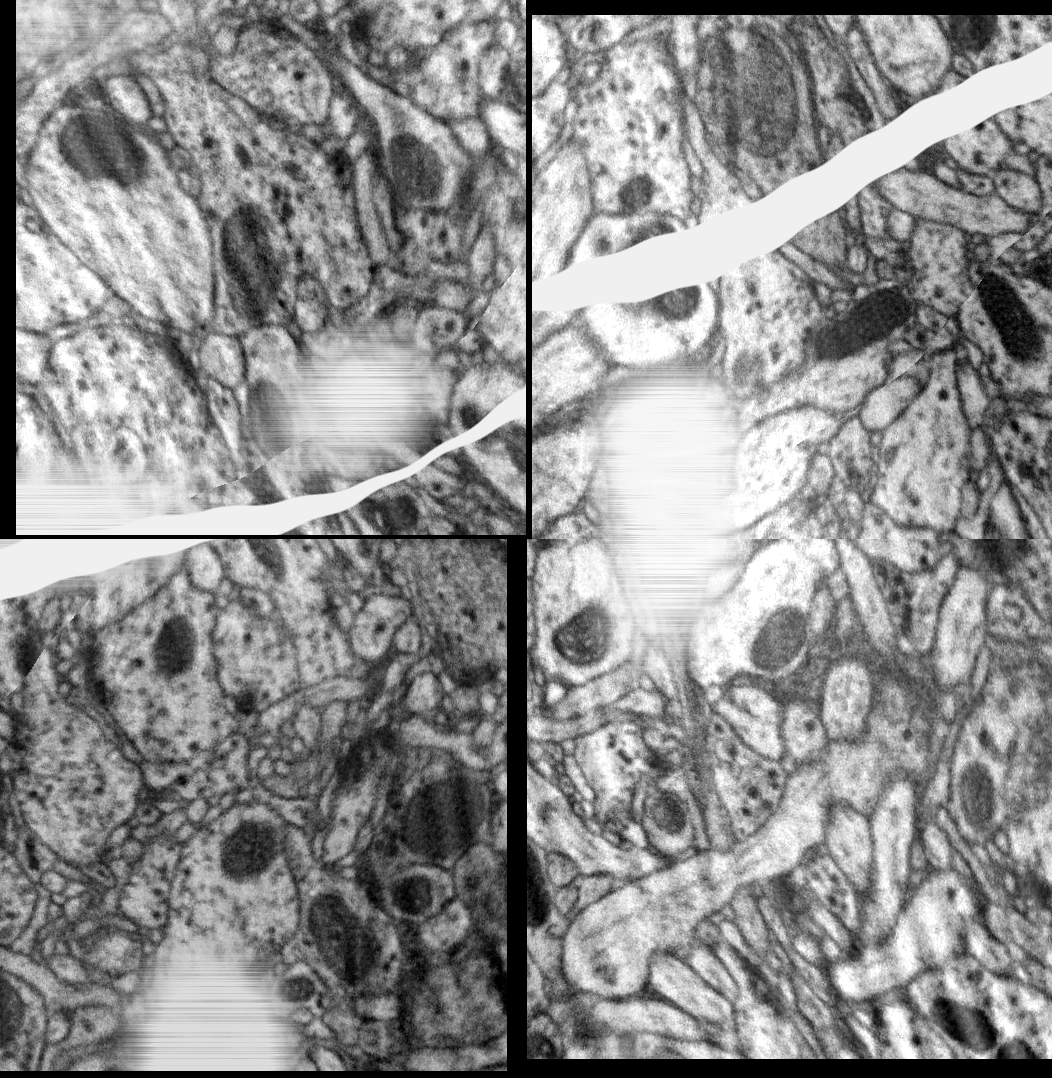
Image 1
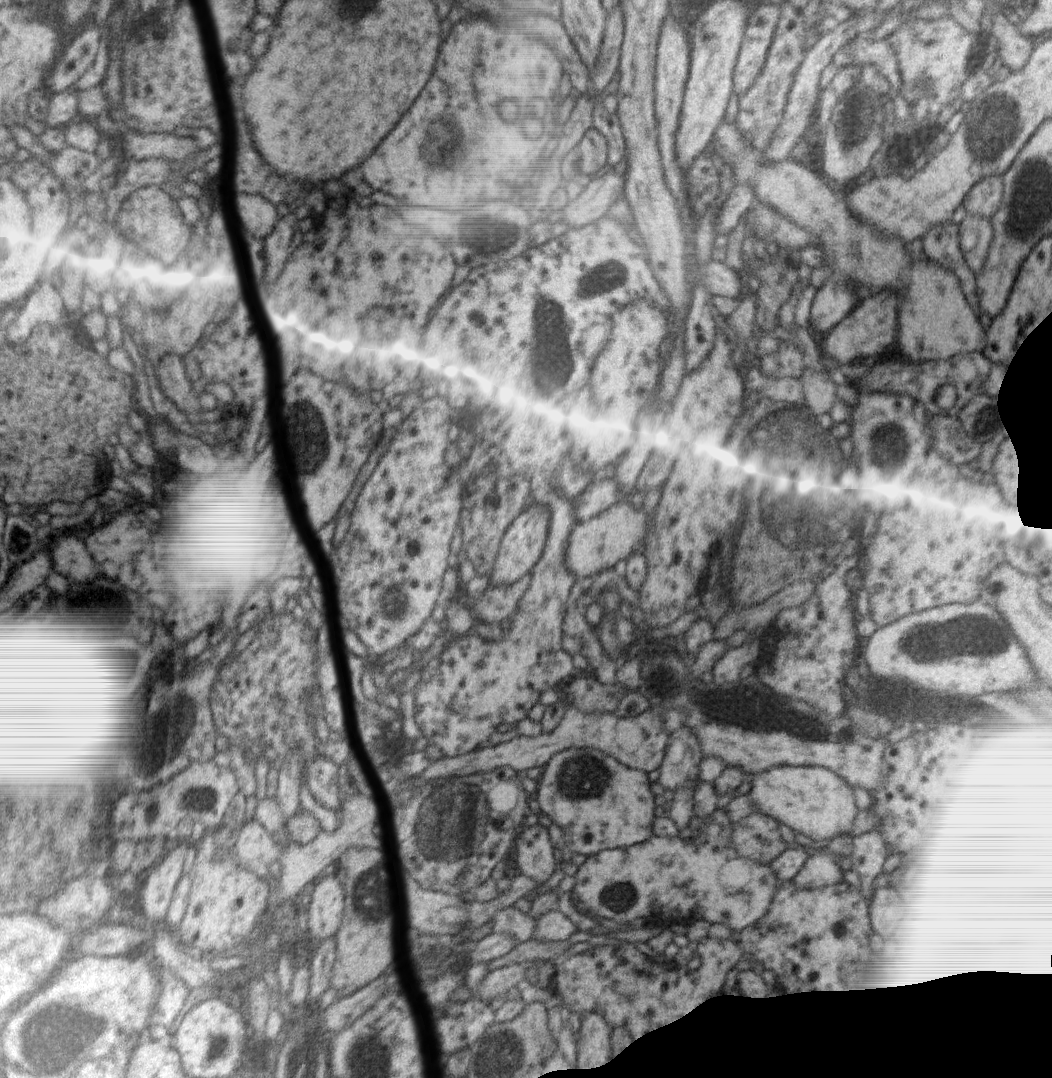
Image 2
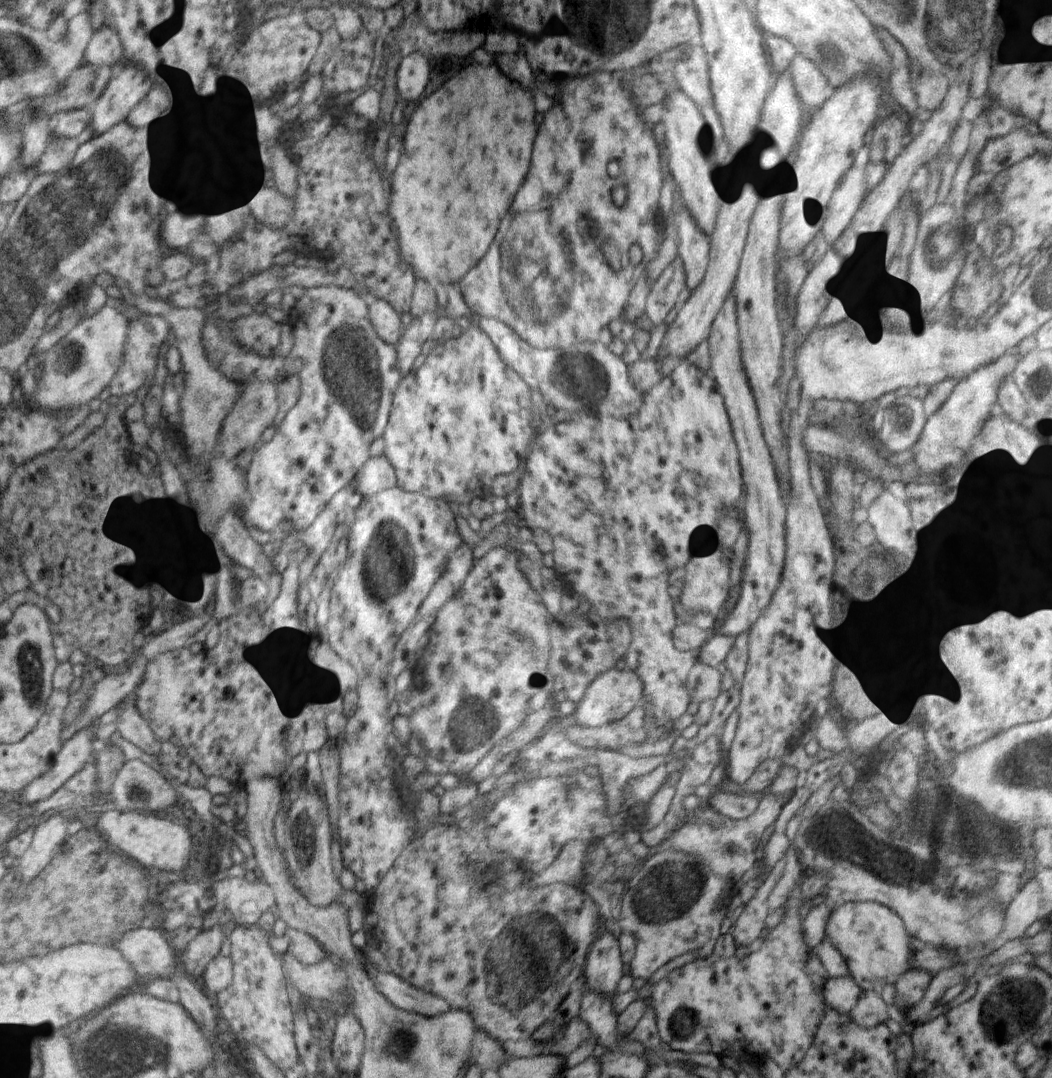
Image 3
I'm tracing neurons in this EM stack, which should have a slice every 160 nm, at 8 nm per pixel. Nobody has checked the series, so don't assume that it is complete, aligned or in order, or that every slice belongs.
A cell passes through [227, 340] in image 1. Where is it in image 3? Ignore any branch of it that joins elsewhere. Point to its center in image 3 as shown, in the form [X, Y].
[387, 322]

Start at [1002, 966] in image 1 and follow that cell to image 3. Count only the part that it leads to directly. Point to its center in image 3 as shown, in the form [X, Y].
[778, 132]

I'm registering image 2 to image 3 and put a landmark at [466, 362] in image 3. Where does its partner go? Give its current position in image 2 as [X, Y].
[367, 239]

